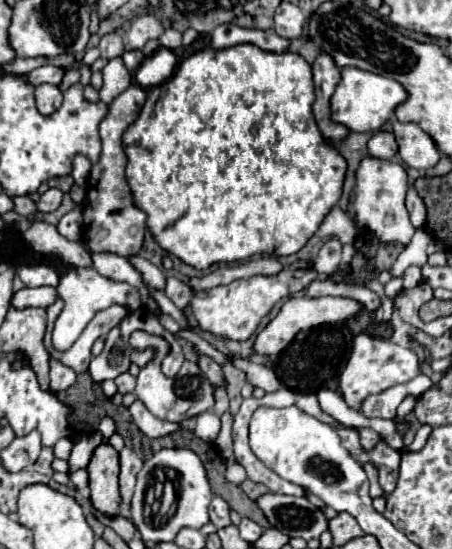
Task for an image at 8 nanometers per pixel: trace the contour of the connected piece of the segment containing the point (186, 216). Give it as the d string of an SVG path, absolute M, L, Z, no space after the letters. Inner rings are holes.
M238 44L224 50L206 48L192 56L188 56L176 70L174 78L164 82L162 86L156 86L148 92L148 98L140 110L140 116L136 122L124 132L124 150L128 156L126 176L128 186L134 194L134 204L146 212L148 230L164 248L168 254L180 258L184 264L194 266L196 270L206 270L212 264L218 262L236 262L250 258L254 254L270 254L270 256L290 256L296 254L310 236L318 230L320 222L328 214L328 210L340 200L344 174L346 174L346 162L338 154L338 150L328 144L312 116L312 102L314 102L314 80L312 80L312 68L306 64L306 60L292 52L266 52L260 50L254 44Z

